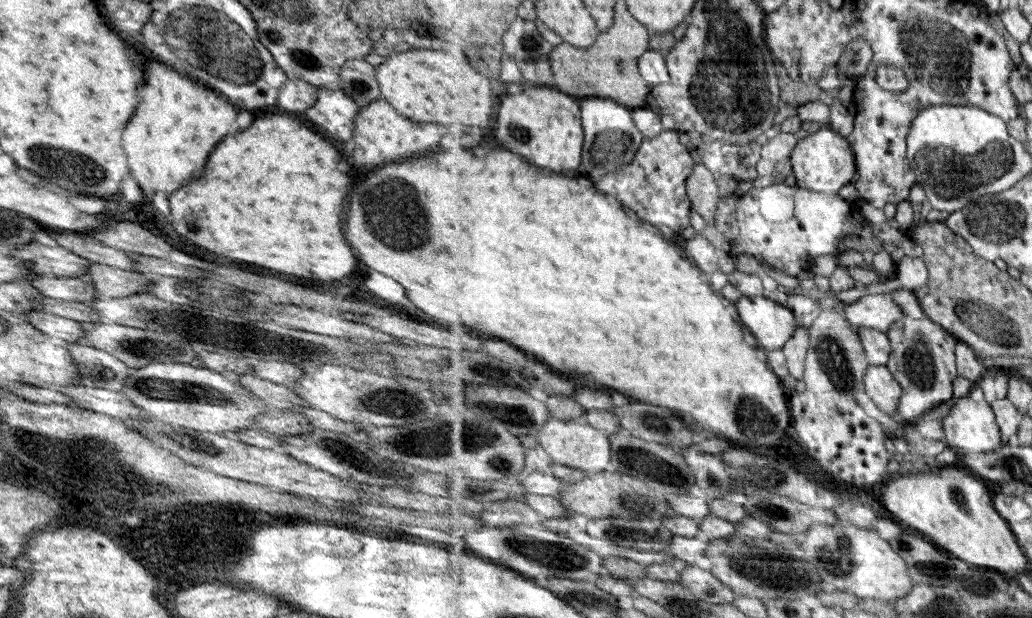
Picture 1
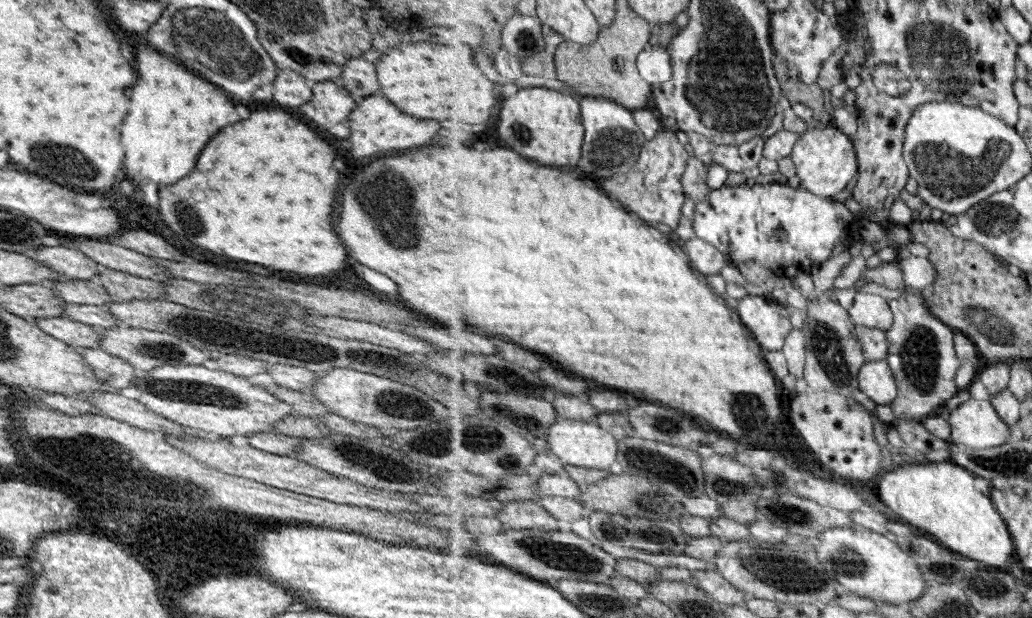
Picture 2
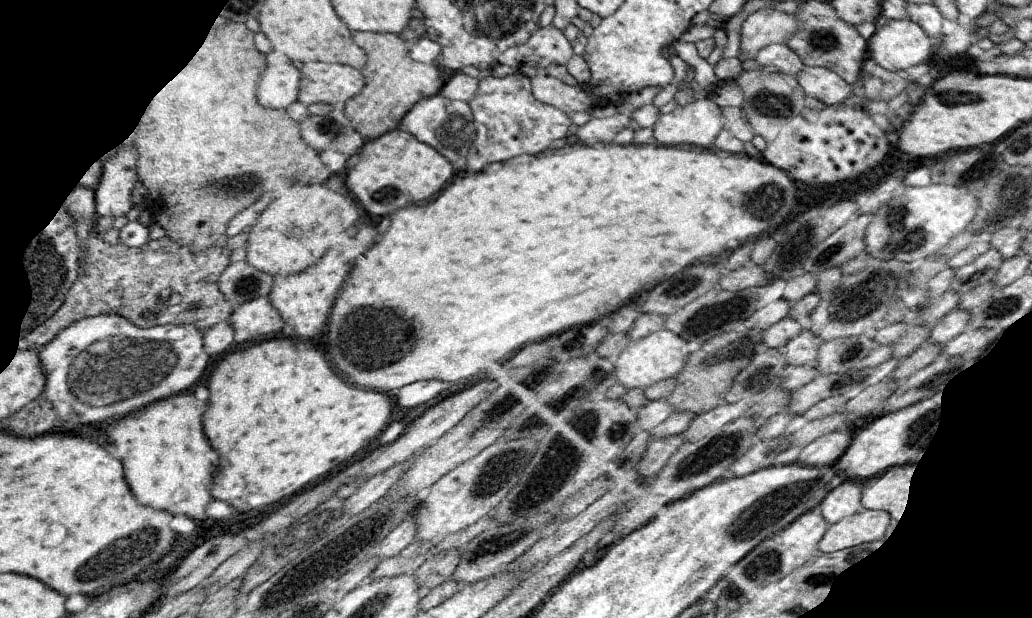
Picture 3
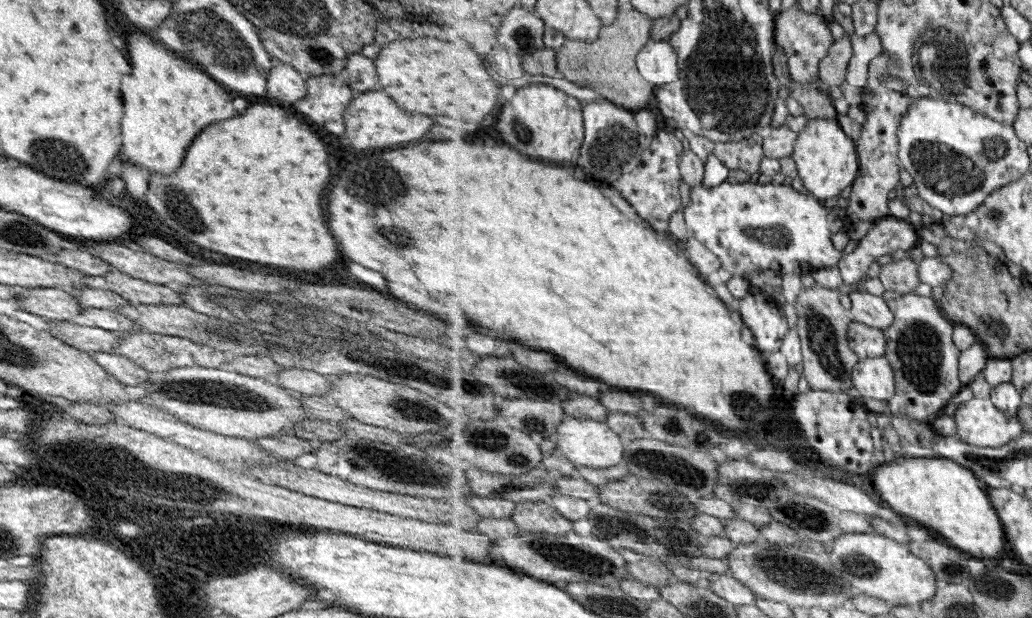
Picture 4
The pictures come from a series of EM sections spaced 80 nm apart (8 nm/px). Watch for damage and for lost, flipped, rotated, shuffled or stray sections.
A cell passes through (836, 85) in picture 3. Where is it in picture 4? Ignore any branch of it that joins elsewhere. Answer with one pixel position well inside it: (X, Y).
(875, 378)

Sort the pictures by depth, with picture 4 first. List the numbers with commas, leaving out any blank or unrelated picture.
4, 2, 1, 3

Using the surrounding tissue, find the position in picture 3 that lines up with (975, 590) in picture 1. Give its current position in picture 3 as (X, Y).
(1028, 144)

